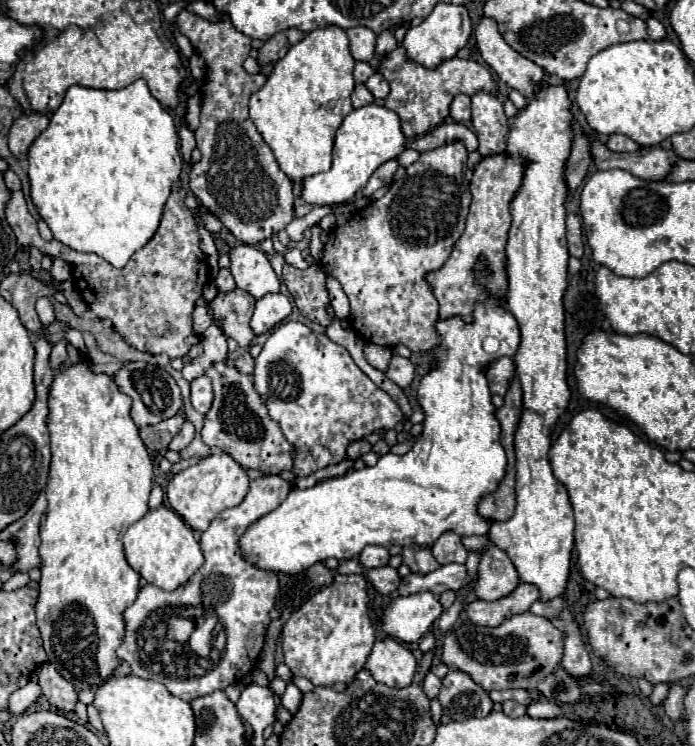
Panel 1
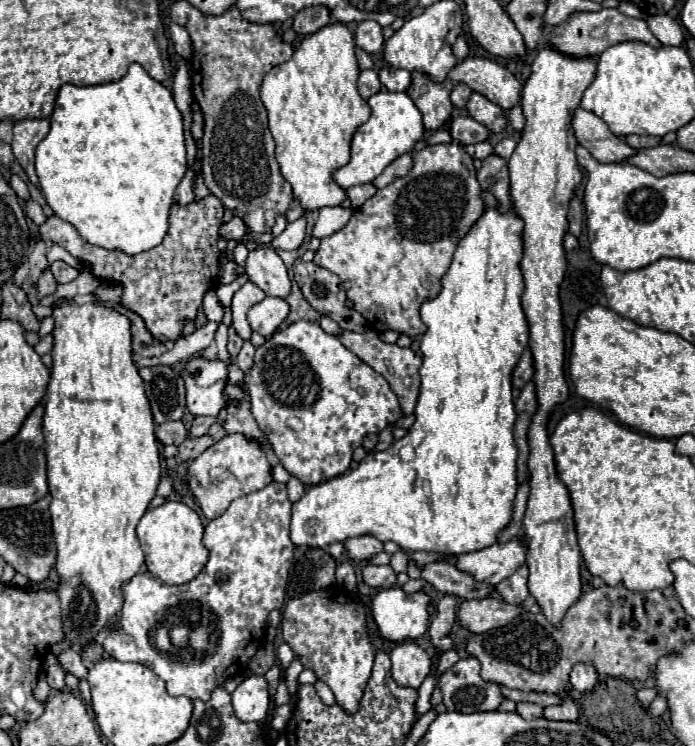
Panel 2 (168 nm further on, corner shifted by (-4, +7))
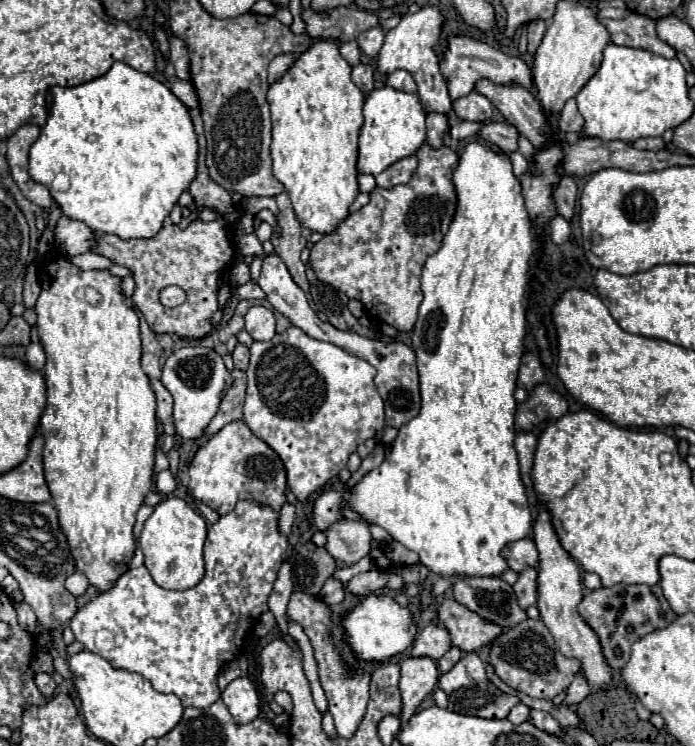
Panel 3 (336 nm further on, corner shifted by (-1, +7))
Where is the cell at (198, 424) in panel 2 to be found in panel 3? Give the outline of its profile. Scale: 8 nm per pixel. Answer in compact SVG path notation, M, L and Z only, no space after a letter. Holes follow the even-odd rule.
M235 369L235 371L231 373L231 377L233 377L233 383L231 383L231 387L227 389L227 393L225 393L225 397L223 397L217 415L215 415L213 421L209 423L205 437L215 435L221 427L225 427L225 425L231 423L231 421L243 419L243 399L245 399L245 389L247 389L247 377L245 377L245 373L239 371L239 369Z

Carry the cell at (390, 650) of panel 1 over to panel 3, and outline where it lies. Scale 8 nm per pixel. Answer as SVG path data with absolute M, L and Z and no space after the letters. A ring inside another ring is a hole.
M405 657L401 663L401 681L399 681L399 689L401 689L401 697L403 697L403 723L405 719L409 719L409 715L413 715L421 703L427 699L427 695L431 695L431 691L437 685L439 679L439 669L437 663L429 657Z

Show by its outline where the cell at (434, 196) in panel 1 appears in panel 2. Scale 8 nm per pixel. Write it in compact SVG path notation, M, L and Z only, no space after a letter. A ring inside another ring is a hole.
M460 143L424 147L422 151L412 153L412 157L414 167L408 171L408 175L396 179L384 189L378 189L374 197L370 197L362 207L354 211L344 229L320 241L320 249L314 257L316 265L340 277L348 299L354 303L354 309L366 319L368 329L376 333L392 329L408 337L424 335L426 327L422 327L420 321L420 305L440 293L442 277L452 263L452 255L460 239L484 213L482 189L476 181L474 161Z

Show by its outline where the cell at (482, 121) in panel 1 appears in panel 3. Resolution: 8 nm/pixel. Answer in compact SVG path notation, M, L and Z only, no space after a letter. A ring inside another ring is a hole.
M471 91L469 95L453 101L453 111L463 121L487 121L491 119L493 107L485 95Z

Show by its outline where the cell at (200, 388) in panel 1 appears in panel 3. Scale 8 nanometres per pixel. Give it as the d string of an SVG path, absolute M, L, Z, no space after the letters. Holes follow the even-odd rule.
M181 347L163 365L161 383L173 395L173 425L179 437L199 439L205 435L209 421L215 417L219 403L227 389L229 371L225 369L223 357L209 347Z

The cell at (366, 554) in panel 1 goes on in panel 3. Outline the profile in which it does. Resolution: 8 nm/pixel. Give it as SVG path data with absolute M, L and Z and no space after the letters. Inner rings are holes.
M339 519L325 529L325 549L345 565L355 565L371 549L371 533L365 521Z

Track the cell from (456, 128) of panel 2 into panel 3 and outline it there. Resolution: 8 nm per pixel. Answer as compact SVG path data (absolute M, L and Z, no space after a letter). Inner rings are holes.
M487 123L481 131L479 137L495 147L499 147L505 153L513 153L517 151L517 139L519 139L519 131L509 125L509 123Z

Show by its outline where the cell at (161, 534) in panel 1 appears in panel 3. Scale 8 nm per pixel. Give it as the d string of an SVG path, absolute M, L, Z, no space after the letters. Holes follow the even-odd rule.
M165 497L145 521L139 547L145 555L145 567L153 581L163 589L191 589L205 575L203 543L207 539L207 523L183 499Z

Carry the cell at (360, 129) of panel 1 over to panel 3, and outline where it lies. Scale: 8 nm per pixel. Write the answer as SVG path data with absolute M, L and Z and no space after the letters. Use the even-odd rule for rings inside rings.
M389 85L375 89L365 99L363 115L365 115L365 123L359 135L359 163L357 163L359 173L377 175L389 165L393 165L395 161L415 155L415 151L425 143L427 113L423 111L423 105L417 93L397 91Z

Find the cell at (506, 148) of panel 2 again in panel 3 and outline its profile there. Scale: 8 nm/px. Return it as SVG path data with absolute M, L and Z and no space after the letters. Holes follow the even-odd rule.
M515 151L515 153L509 155L509 157L511 157L511 163L513 163L513 173L515 173L517 177L521 177L523 173L529 171L529 163L527 163L527 159L525 159L519 151Z

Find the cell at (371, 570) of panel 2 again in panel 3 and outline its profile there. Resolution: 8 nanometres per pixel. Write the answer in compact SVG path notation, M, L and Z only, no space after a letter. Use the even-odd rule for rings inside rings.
M371 569L367 573L357 573L345 587L347 591L351 591L353 595L369 595L375 591L381 591L387 583L387 571L381 569Z

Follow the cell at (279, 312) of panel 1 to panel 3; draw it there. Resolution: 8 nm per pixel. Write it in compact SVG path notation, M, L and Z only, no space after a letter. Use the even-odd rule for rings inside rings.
M255 305L245 315L245 329L253 341L269 341L275 335L275 317L269 309Z

